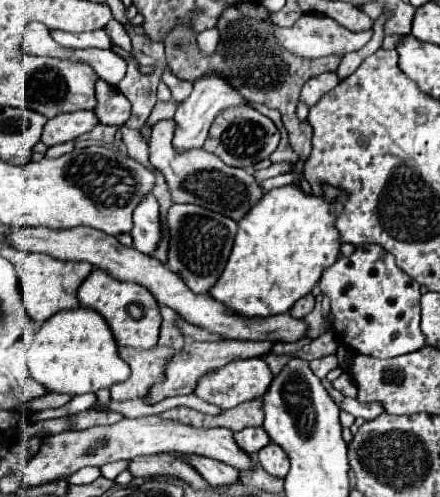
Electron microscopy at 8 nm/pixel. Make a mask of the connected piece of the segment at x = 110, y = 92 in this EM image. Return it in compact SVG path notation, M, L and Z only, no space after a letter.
M98 79L94 113L104 125L124 125L130 117L130 101L116 87L106 85L102 79Z

